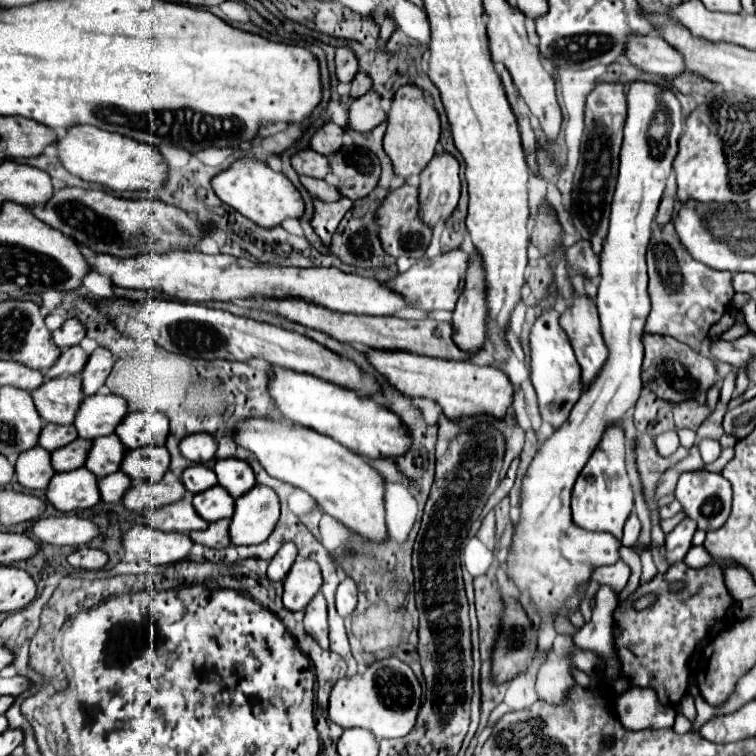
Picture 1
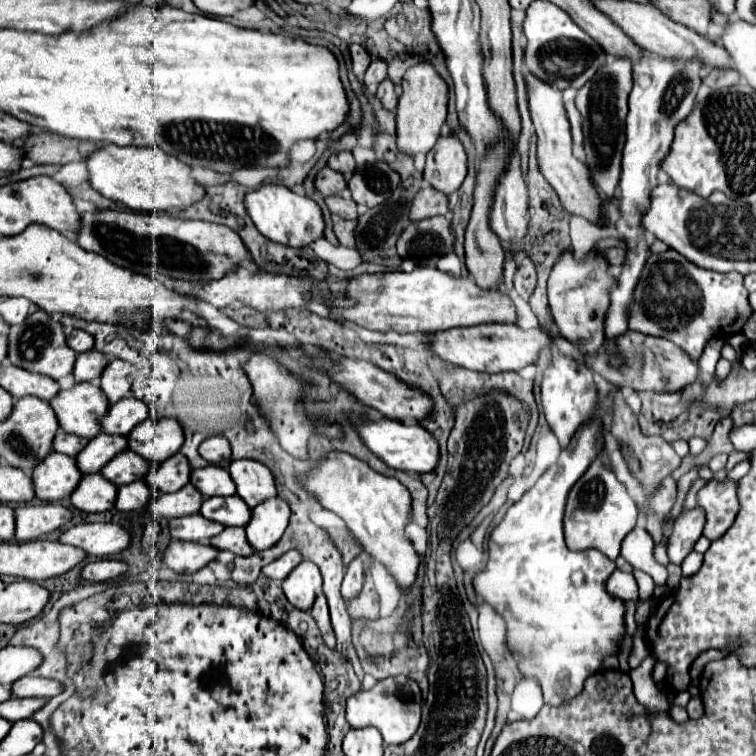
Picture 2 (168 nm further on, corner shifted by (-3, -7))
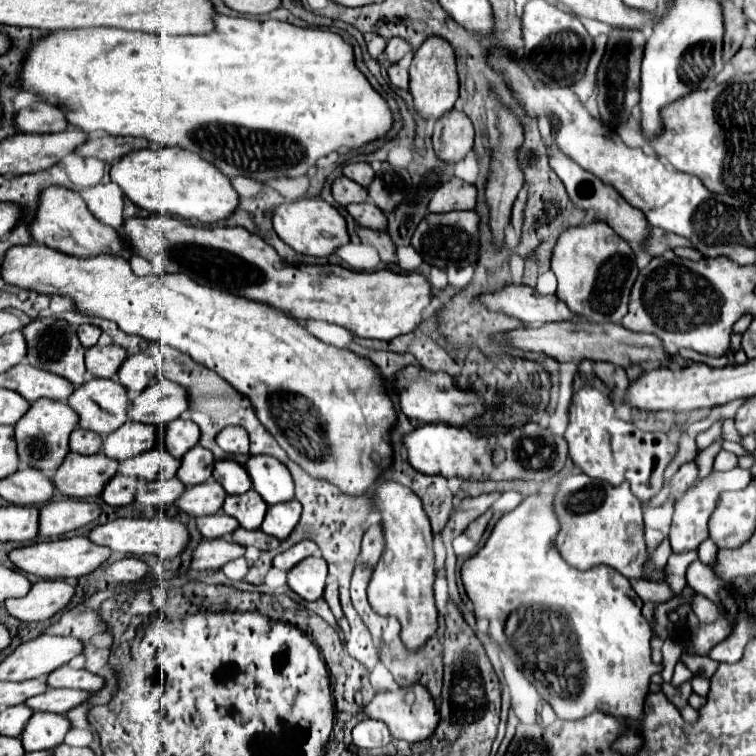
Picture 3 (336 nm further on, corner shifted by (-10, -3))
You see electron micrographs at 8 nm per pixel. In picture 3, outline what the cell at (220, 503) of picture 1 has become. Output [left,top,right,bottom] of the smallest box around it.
[222,491,268,529]

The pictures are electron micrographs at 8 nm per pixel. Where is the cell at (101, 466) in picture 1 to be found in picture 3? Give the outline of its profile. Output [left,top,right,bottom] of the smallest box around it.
[118,449,180,481]

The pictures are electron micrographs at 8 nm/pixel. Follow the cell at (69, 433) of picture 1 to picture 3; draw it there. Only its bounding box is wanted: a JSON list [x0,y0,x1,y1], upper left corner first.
[70,429,102,455]

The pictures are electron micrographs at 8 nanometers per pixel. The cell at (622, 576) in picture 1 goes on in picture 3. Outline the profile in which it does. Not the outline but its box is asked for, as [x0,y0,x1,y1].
[630,579,674,603]

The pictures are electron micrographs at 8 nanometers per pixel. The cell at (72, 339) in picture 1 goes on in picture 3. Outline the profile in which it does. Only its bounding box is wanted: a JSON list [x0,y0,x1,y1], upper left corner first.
[78,325,102,349]

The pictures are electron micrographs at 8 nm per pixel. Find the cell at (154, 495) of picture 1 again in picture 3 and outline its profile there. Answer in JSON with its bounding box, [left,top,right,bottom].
[176,479,226,517]

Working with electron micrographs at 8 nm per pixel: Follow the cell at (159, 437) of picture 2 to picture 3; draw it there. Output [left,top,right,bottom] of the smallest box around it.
[162,419,200,457]

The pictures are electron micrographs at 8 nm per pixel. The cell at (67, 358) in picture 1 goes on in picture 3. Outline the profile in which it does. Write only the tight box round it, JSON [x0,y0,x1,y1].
[86,345,126,377]

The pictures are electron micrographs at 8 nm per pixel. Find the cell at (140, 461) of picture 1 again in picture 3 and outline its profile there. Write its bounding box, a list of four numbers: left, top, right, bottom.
[176,445,214,485]

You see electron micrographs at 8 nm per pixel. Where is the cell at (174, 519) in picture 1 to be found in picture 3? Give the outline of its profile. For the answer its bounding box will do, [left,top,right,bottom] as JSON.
[196,513,238,539]

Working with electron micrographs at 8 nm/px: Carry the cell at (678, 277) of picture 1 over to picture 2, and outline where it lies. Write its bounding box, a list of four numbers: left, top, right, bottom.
[627,249,753,361]

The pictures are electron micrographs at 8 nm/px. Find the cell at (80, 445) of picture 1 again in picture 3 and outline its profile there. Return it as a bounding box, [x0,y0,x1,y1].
[102,421,160,461]

